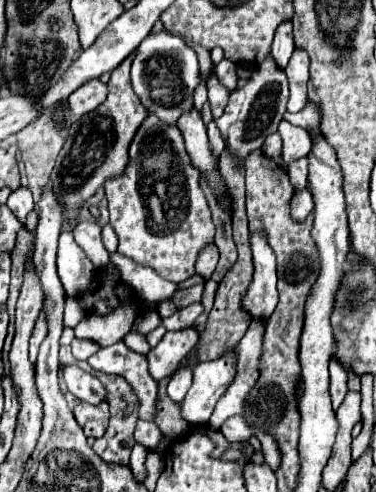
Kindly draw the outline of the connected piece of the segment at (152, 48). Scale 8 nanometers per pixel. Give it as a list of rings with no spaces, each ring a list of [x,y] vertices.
[[[165,29],[159,33],[151,33],[135,51],[131,81],[137,97],[149,113],[153,113],[159,121],[165,121],[167,125],[177,125],[177,117],[193,107],[193,95],[201,83],[197,53],[181,37],[171,35]]]

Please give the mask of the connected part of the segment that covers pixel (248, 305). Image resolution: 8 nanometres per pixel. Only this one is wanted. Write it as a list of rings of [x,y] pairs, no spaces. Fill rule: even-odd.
[[[261,229],[251,233],[249,241],[251,241],[251,251],[253,251],[255,275],[253,275],[253,283],[249,285],[247,295],[243,299],[243,305],[253,315],[253,319],[269,317],[275,311],[275,305],[279,301],[275,253],[269,247],[265,231],[261,231]]]

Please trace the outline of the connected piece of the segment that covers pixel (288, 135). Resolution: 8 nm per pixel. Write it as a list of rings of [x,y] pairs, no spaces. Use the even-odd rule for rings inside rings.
[[[281,121],[279,135],[283,139],[283,159],[285,163],[291,163],[299,157],[305,157],[311,149],[311,139],[305,129],[291,125],[289,121]]]

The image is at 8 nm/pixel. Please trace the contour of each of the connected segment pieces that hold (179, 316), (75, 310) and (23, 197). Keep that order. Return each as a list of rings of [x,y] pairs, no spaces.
[[[193,303],[186,308],[179,309],[170,318],[162,318],[162,324],[169,331],[189,328],[203,311],[204,307],[201,303]]]
[[[67,297],[67,305],[65,305],[65,319],[63,323],[67,327],[75,327],[77,321],[81,321],[87,315],[87,311],[83,309],[83,303],[79,297]]]
[[[29,187],[15,189],[7,199],[7,207],[19,217],[19,221],[25,221],[25,215],[33,209],[33,195],[29,193]]]

